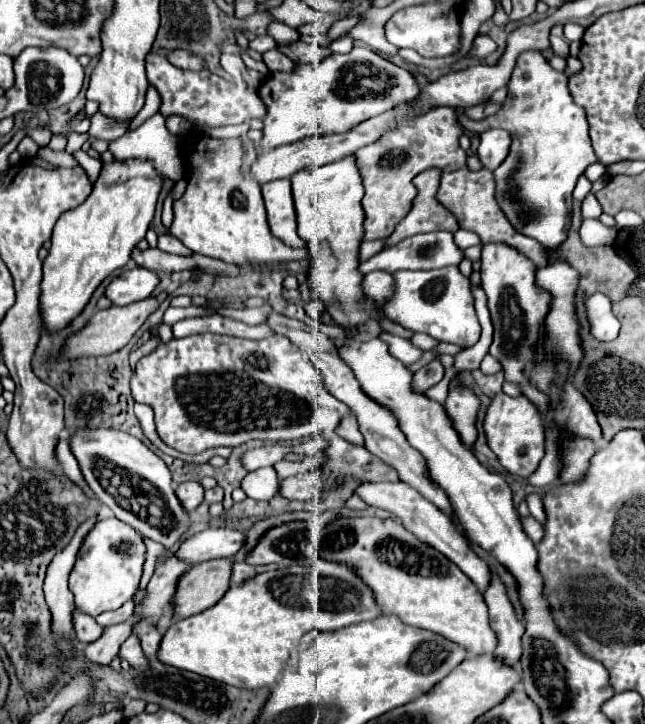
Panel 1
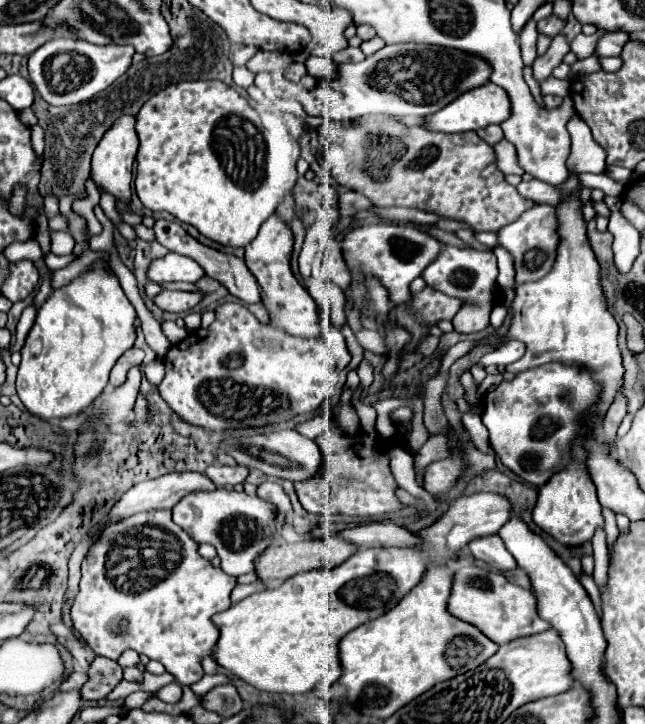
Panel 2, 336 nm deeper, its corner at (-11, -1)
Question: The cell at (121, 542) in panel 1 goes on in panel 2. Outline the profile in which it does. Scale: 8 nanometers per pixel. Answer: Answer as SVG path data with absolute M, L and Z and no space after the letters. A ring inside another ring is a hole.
M170 510L142 512L130 522L120 524L120 528L106 528L82 562L80 590L70 608L74 628L98 656L118 660L122 650L132 648L150 660L162 662L166 672L170 672L178 684L186 686L198 682L204 676L200 658L212 654L218 640L218 630L210 618L230 606L234 578L224 576L220 568L212 568L196 548L196 542L192 542L188 534L172 522Z

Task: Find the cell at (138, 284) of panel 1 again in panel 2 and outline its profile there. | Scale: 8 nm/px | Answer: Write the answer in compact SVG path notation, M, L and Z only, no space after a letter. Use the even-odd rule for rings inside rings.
M170 252L162 258L156 258L150 264L146 276L150 282L164 286L166 282L196 282L204 276L204 270L192 258Z

